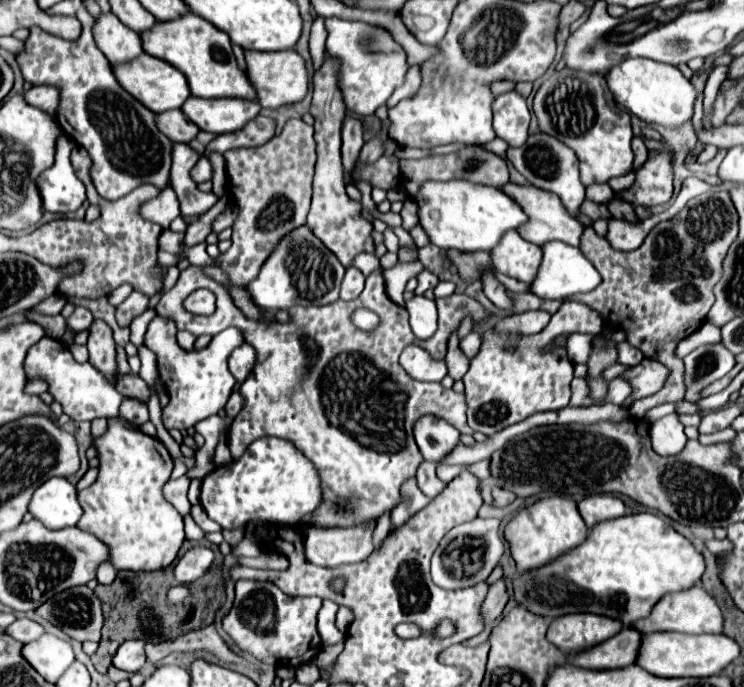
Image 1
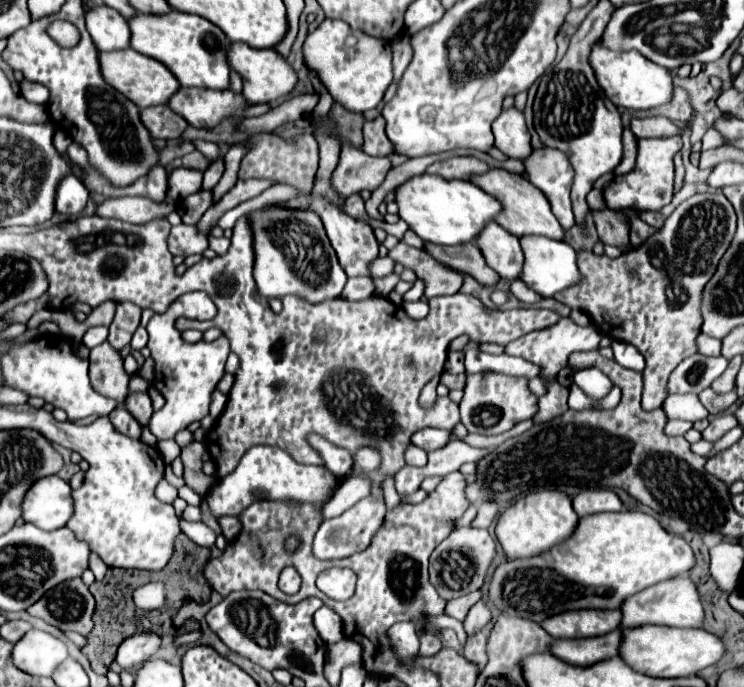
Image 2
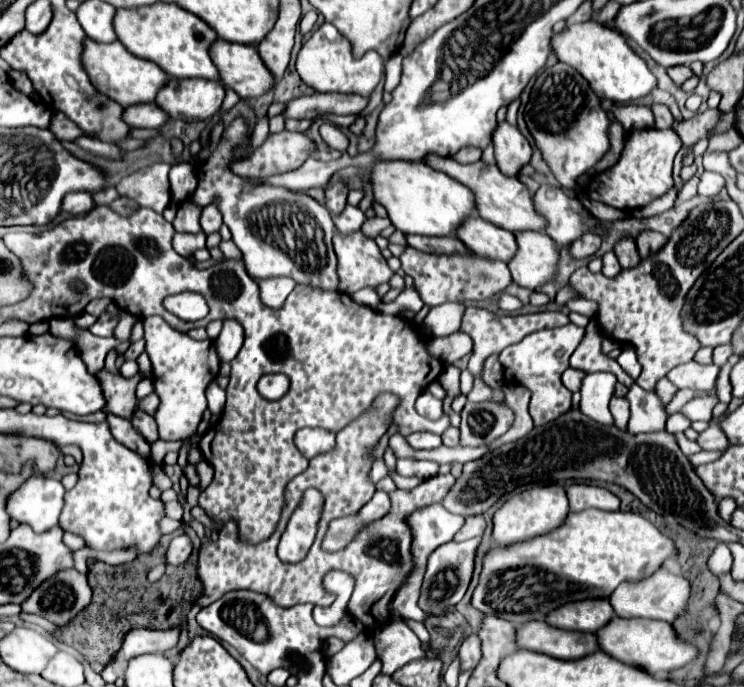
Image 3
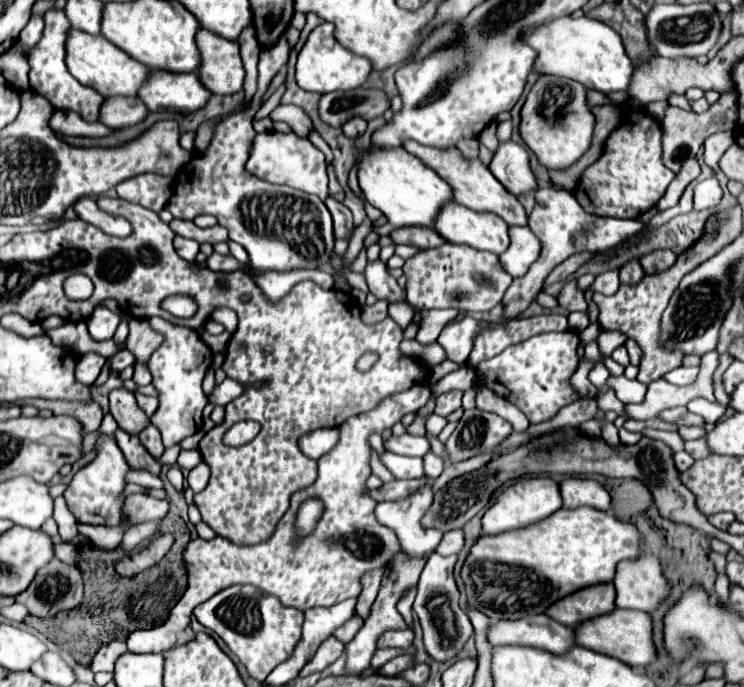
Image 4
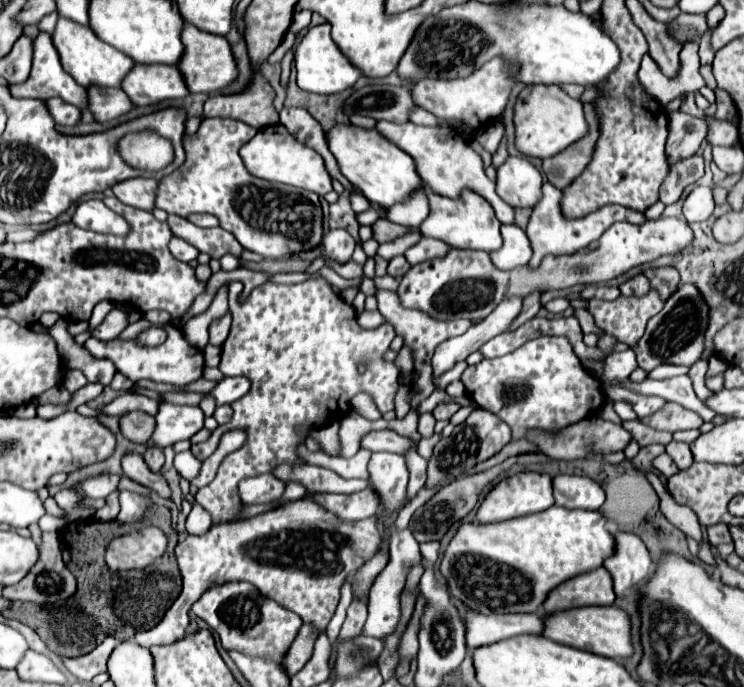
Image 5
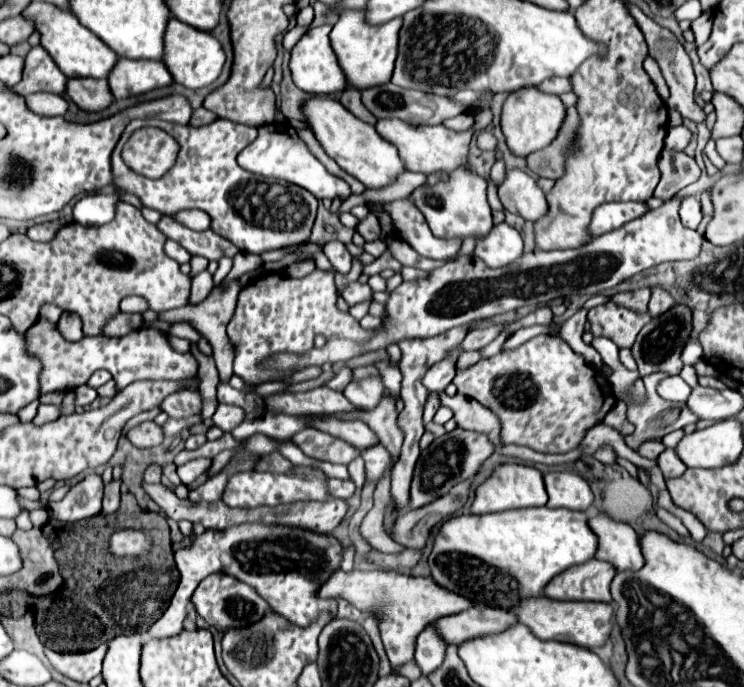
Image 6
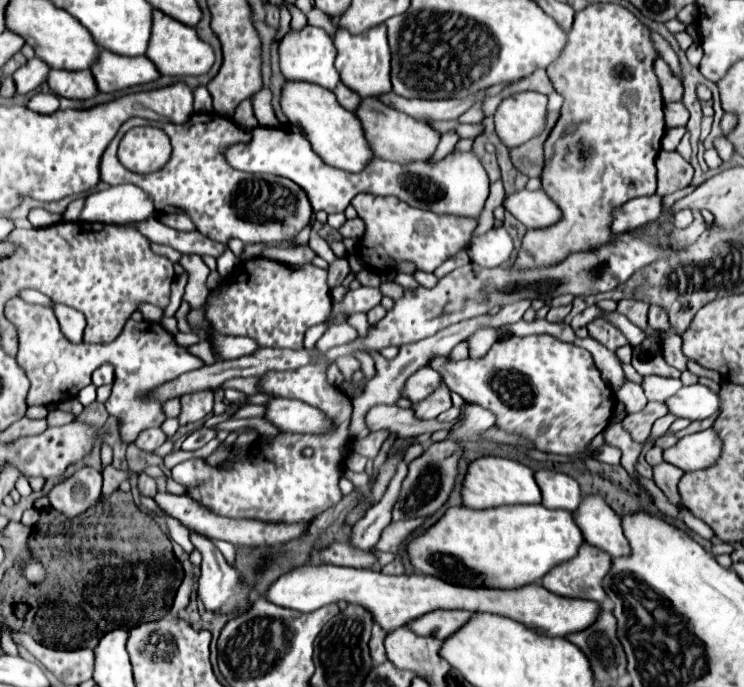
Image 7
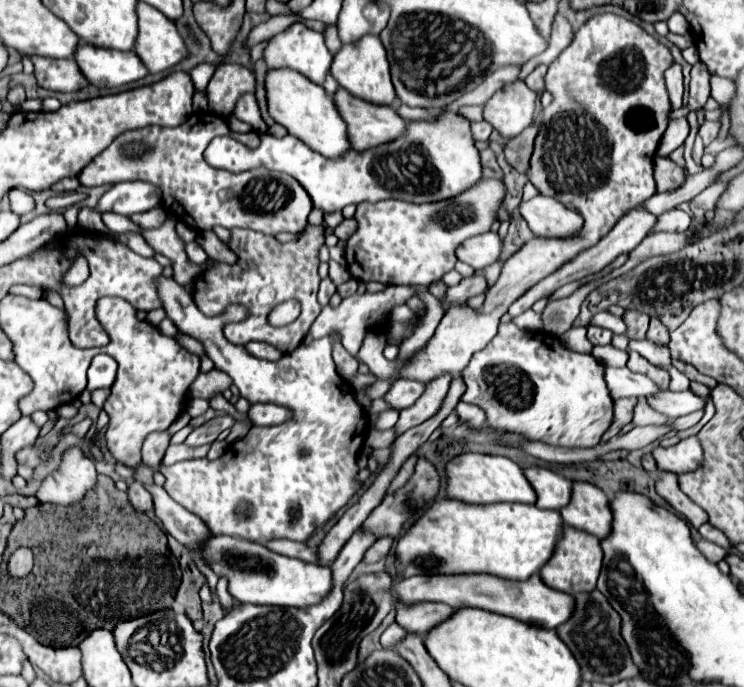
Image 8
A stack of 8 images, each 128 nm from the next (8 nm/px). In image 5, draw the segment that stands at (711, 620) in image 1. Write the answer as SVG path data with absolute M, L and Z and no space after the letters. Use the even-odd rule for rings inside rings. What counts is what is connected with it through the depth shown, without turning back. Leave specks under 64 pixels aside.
M616 532L616 556L604 562L604 568L610 572L614 580L614 592L618 598L626 594L626 590L644 584L650 576L652 558L644 546L644 542L628 532Z

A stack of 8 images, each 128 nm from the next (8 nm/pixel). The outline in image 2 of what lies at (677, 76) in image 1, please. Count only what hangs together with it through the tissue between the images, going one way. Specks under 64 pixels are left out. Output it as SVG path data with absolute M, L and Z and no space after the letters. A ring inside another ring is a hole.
M594 46L590 54L590 64L604 94L616 106L624 106L630 110L650 110L668 104L674 96L674 74L640 56L640 52L610 52L608 48Z

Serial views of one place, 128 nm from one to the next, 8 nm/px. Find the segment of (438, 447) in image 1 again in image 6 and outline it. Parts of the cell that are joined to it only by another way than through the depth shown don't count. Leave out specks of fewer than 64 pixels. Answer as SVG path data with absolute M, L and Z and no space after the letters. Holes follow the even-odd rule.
M328 418L328 420L314 420L312 422L314 428L324 430L336 438L346 440L348 444L356 446L358 450L368 450L370 446L376 446L380 440L378 436L368 428L368 424L360 422L360 420L338 420L338 418Z

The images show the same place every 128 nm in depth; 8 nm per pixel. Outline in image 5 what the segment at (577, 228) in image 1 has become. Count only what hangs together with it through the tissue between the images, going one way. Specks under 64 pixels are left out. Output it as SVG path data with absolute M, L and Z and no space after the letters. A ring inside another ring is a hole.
M380 120L376 124L376 130L416 160L416 170L420 178L424 178L424 182L430 186L432 192L446 198L460 198L464 188L468 188L490 202L496 218L502 224L514 224L514 208L496 194L496 184L484 174L482 158L470 148L470 144L464 142L464 138L458 132L444 132L444 128L416 126L412 122L394 124L388 120Z

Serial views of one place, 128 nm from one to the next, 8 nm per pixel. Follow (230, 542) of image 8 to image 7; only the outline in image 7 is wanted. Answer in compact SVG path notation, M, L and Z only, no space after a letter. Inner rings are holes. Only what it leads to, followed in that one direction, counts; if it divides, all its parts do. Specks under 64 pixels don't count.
M320 564L320 566L300 566L288 572L286 576L278 578L266 592L266 598L278 606L292 608L298 612L312 612L320 606L332 602L348 602L362 606L374 618L374 622L386 632L394 632L396 628L408 626L416 618L434 612L434 610L470 610L470 612L488 612L512 618L526 628L544 634L544 636L568 636L590 628L600 614L600 604L590 600L564 600L560 596L552 596L544 586L530 584L520 592L496 592L496 590L482 590L482 588L460 588L448 584L440 578L426 576L426 574L402 574L402 576L388 576L376 570L358 570L334 564Z

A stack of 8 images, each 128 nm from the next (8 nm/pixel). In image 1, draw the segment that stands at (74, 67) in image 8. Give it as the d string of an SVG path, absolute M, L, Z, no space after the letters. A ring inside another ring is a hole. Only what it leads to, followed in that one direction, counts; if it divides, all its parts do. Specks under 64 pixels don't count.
M182 110L162 112L156 116L156 122L160 124L160 132L164 132L174 142L186 142L188 144L200 132L200 128L196 128L196 124L192 124L192 120L188 120L188 116L184 116Z

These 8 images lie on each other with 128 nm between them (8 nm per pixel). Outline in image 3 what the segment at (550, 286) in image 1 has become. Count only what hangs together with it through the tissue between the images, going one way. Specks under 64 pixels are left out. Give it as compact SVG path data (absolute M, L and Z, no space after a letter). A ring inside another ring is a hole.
M516 232L516 242L518 252L508 264L512 280L528 290L552 282L560 262L560 248L556 242L540 232Z

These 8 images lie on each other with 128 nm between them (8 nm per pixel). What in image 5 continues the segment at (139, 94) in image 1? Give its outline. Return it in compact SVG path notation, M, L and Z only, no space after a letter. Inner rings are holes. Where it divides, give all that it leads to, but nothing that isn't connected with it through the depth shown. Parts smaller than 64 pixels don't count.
M62 16L58 18L56 30L52 34L54 46L60 54L62 66L68 74L78 80L80 86L90 88L90 86L102 86L102 88L120 88L122 80L128 76L128 72L134 68L134 62L120 50L112 48L110 44L102 42L92 28L84 28L80 24L72 24L70 20L64 20Z

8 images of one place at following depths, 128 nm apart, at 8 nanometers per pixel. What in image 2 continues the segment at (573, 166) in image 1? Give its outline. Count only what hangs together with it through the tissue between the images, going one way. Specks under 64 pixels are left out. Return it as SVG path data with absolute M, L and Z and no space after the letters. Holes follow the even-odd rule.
M534 148L530 156L522 158L530 182L548 194L554 216L560 220L564 230L574 226L574 212L570 200L570 188L574 180L574 170L568 154L556 148Z

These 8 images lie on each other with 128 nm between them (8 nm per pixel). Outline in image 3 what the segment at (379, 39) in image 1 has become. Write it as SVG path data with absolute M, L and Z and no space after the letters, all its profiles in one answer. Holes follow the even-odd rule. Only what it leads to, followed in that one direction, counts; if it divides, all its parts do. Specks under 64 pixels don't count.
M324 22L300 48L296 70L300 78L316 92L360 94L364 98L370 98L378 82L384 78L384 58L376 50L368 50L364 56L354 58L352 44L330 22Z

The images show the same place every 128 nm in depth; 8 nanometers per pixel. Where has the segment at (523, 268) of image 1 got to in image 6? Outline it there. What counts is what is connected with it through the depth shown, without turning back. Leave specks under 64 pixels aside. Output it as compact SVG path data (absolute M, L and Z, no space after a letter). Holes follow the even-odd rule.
M454 172L448 184L420 186L412 192L416 208L424 214L430 230L438 238L484 238L494 228L492 210L486 198L486 180L474 172Z

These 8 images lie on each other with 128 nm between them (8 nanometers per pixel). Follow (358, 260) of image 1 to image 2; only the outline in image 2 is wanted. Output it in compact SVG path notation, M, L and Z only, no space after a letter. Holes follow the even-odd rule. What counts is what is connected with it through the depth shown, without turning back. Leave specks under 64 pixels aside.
M386 256L386 258L376 258L376 260L370 262L368 270L370 270L370 276L372 276L372 278L388 276L388 274L392 274L392 270L394 270L394 260L388 258L388 256Z

